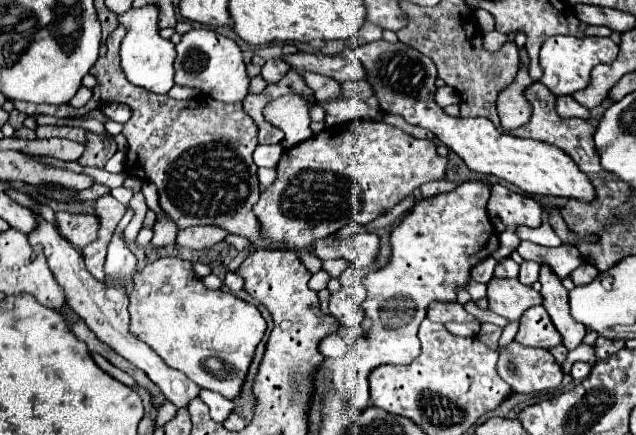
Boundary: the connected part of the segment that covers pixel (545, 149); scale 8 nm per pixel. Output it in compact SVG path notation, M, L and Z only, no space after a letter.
M376 40L376 42L370 42L370 44L358 46L354 50L354 56L364 64L366 80L372 86L374 96L378 98L380 108L384 112L398 114L408 124L414 124L414 126L420 126L420 128L426 128L426 130L434 132L438 136L438 140L442 144L446 144L452 152L456 152L472 172L492 174L500 180L506 180L506 182L518 186L520 190L524 190L528 194L568 196L568 198L578 198L578 200L592 200L594 198L594 186L590 184L588 176L582 174L580 168L574 164L574 160L566 152L558 150L558 146L552 146L552 144L546 144L546 142L540 142L540 140L516 138L516 136L510 136L506 132L498 132L498 128L488 118L452 118L452 116L448 116L434 100L434 94L436 94L436 84L434 82L438 78L436 64L428 56L424 56L420 50L414 50L412 46L408 46L404 42L394 42L392 44L392 42L386 42L386 40Z

